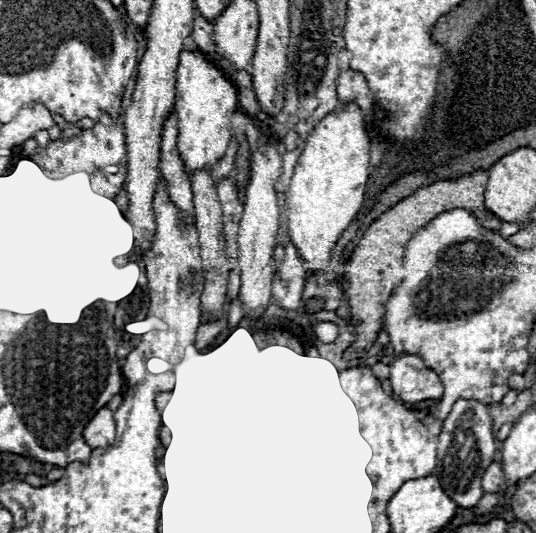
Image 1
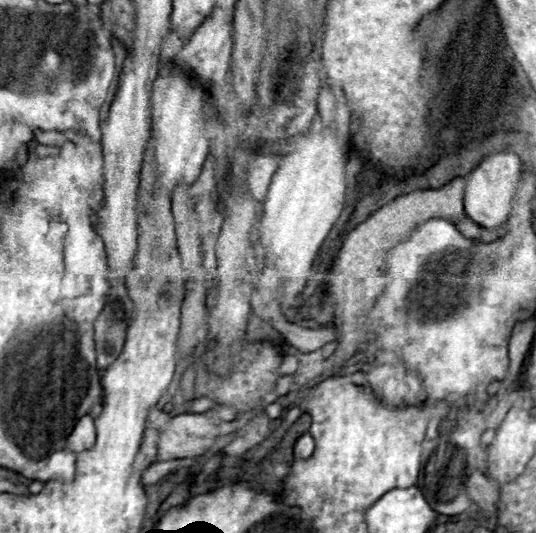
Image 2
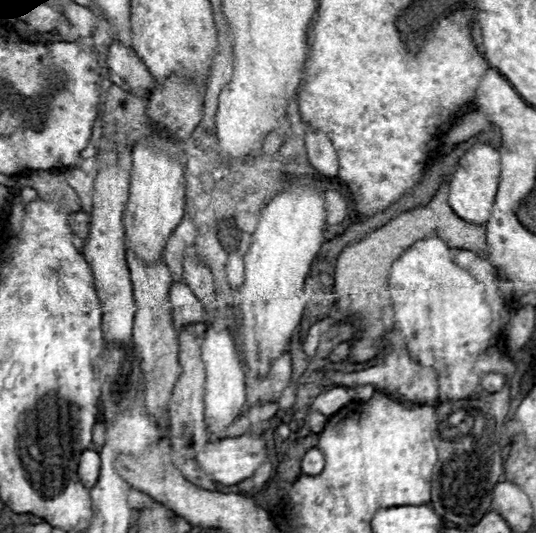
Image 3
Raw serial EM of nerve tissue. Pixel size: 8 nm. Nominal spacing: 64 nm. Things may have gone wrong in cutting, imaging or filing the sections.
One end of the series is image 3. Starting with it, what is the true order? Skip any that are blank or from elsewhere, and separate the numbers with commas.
3, 2, 1

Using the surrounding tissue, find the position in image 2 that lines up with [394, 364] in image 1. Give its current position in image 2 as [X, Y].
[375, 373]

